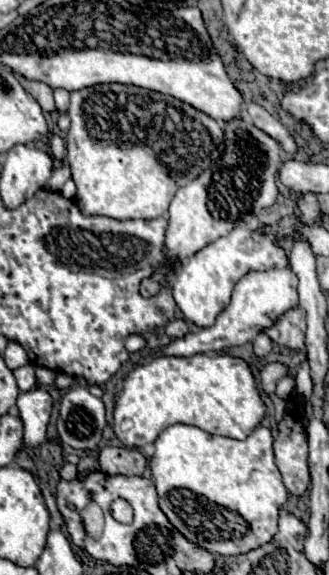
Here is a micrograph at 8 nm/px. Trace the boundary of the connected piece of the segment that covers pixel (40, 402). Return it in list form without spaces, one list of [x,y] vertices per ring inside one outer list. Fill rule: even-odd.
[[[40,387],[20,393],[16,405],[24,423],[24,445],[40,447],[46,439],[46,425],[52,411],[50,393]]]

